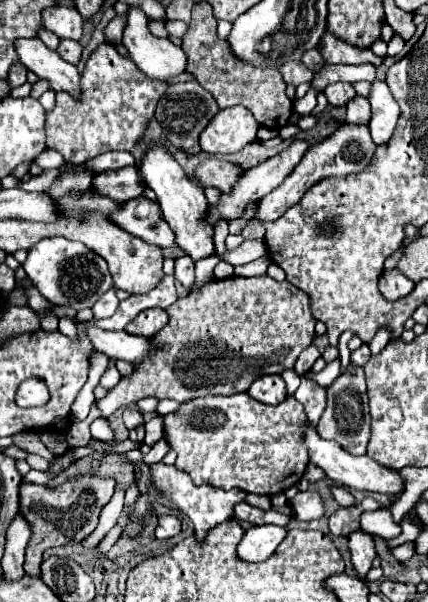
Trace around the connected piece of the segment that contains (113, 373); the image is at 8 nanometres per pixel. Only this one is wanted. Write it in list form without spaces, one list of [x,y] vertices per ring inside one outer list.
[[[109,367],[103,375],[101,375],[101,387],[105,389],[113,389],[113,385],[117,385],[117,381],[121,379],[121,373],[117,371],[117,367]]]

